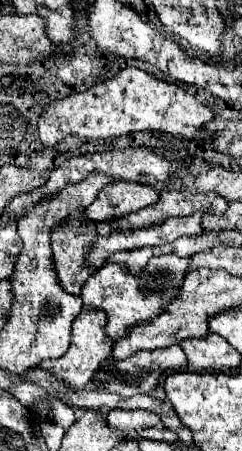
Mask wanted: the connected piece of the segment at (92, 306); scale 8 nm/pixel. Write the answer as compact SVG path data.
M175 254L151 258L147 268L141 272L141 276L131 276L125 272L121 264L107 264L101 270L97 270L83 286L83 310L103 310L107 314L105 334L109 338L121 338L127 330L127 326L133 326L137 322L143 322L177 296L179 288L183 286L183 278L189 266L189 258L179 258Z

